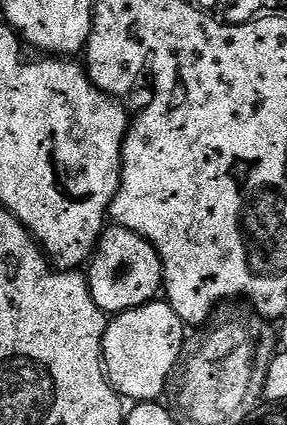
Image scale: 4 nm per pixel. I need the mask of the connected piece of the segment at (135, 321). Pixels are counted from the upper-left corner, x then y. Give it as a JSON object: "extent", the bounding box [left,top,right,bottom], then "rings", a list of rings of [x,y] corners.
{"extent":[103,301,185,403],"rings":[[[152,301],[137,309],[120,311],[108,322],[103,338],[103,365],[111,388],[124,400],[135,403],[153,403],[162,400],[163,390],[183,355],[183,330],[185,324],[181,317],[166,301]]]}

